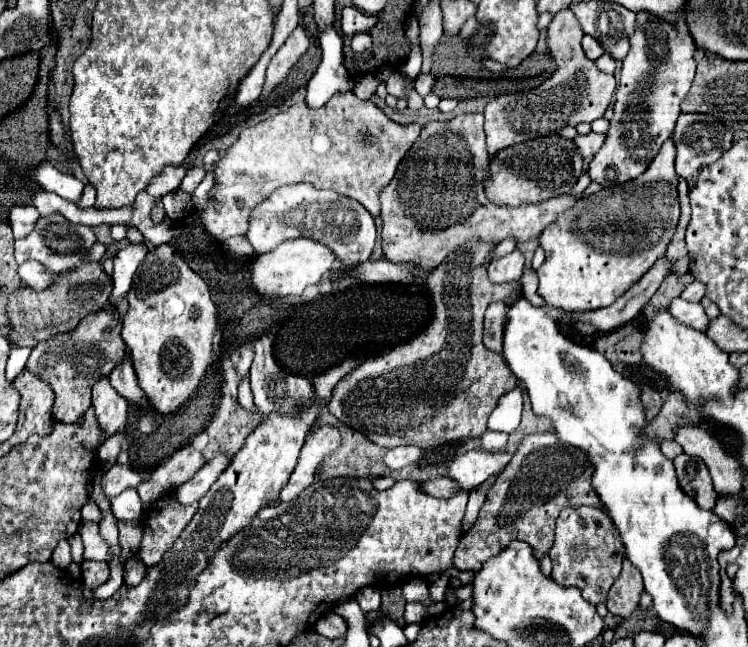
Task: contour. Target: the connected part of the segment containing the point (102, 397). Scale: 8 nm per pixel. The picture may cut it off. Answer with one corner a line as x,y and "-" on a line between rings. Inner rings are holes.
101,377
101,381
93,385
93,409
99,425
105,425
105,433
113,435
125,429
127,399
111,387
107,377

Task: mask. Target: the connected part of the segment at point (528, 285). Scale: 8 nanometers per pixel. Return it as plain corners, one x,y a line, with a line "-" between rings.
525,266
520,282
523,286
524,297
527,300
537,307
545,305
543,298
537,292
538,278
535,270

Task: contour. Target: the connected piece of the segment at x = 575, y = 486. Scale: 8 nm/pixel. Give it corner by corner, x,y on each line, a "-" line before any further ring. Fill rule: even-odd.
553,433
525,435
509,465
501,471
499,479
487,493
487,501
479,511
479,519
461,537
455,553
455,569
477,571
483,561
497,555
509,541
529,541
537,555
543,557
555,535
555,519
567,505
597,505
597,495
591,489
593,467
589,459
569,445
561,445

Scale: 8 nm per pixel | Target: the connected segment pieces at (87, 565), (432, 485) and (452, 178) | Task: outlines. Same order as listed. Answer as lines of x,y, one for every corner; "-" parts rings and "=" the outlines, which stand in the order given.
83,561
81,563
81,583
89,589
101,587
109,579
109,565
105,561
=
437,477
437,479
429,479
421,483
423,489
439,499
451,499
453,495
457,495
461,491
461,487
451,479
451,477
=
481,113
457,115
451,121
425,125
417,143
399,163
391,183
379,191
385,257
393,263
411,261
421,269
433,269
447,253
463,247
467,241
501,243
503,239
513,239
521,245
537,239
545,225
555,223
559,213
573,209
583,199
561,195
535,205
493,205
483,193
485,161
489,161
489,153

